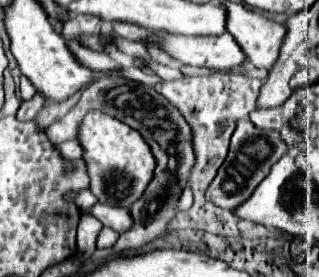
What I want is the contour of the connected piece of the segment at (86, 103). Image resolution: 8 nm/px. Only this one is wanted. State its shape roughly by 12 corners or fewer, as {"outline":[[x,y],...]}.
{"outline":[[102,77],[46,129],[74,139],[90,109],[136,129],[156,159],[132,227],[104,261],[166,231],[194,167],[192,131],[158,91]]}

